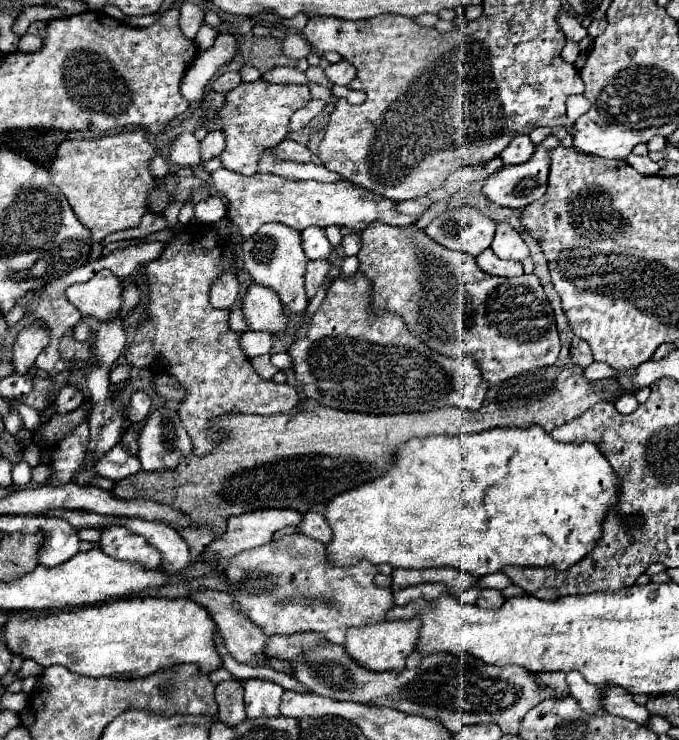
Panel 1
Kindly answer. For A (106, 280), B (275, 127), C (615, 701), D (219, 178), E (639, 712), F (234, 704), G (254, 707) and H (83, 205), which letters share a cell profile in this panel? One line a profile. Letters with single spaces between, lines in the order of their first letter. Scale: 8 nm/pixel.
A
B
C E
D
F
G
H

